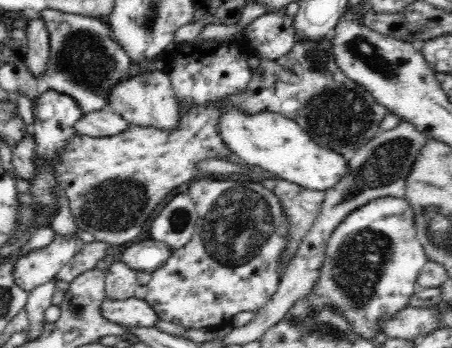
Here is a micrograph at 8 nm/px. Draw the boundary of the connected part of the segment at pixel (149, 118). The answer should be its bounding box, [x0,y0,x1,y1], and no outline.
[108,70,180,130]

